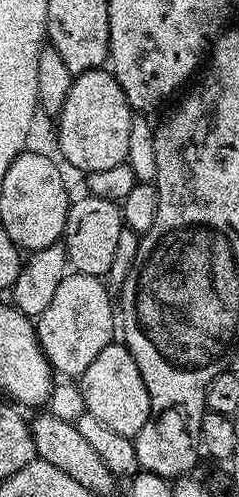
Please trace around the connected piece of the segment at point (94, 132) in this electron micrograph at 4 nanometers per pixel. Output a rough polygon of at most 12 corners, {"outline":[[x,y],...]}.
{"outline":[[106,67],[74,77],[57,115],[80,174],[128,163],[133,113]]}

